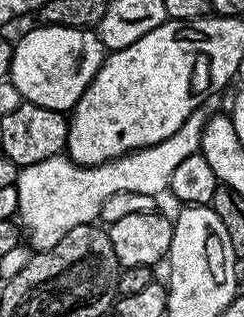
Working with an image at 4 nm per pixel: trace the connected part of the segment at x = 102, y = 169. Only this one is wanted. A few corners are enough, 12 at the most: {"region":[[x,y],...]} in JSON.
{"region":[[204,109],[175,136],[98,166],[20,167],[17,218],[34,251],[96,223],[115,192],[164,195],[200,151]]}

